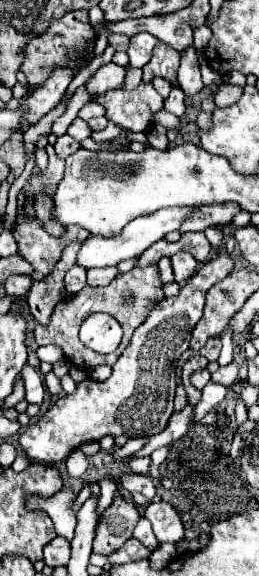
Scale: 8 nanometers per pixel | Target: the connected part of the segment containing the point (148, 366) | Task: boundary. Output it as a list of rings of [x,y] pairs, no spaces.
[[[222,250],[218,256],[214,256],[212,260],[208,260],[206,264],[200,266],[200,270],[186,282],[186,286],[182,286],[178,296],[162,298],[148,312],[144,326],[138,326],[134,330],[130,344],[126,346],[126,350],[114,364],[112,376],[106,382],[92,382],[90,378],[86,378],[84,382],[80,382],[76,386],[76,390],[72,394],[58,398],[56,404],[50,406],[50,410],[38,422],[34,422],[32,426],[28,426],[28,430],[22,432],[20,446],[24,448],[28,458],[34,462],[40,462],[40,464],[56,464],[56,462],[62,462],[64,458],[68,458],[84,442],[98,442],[104,436],[122,436],[122,434],[128,438],[150,438],[150,436],[162,432],[166,428],[170,416],[174,414],[174,388],[176,388],[174,370],[176,370],[178,358],[190,344],[190,334],[192,334],[194,326],[198,324],[198,320],[202,316],[206,292],[216,282],[226,278],[232,272],[232,268],[234,268],[234,260],[226,254],[226,250]]]

